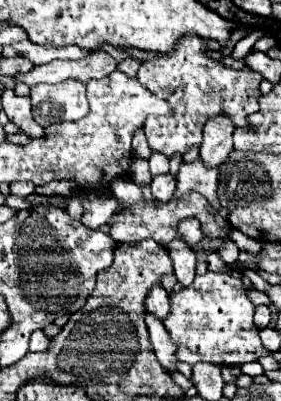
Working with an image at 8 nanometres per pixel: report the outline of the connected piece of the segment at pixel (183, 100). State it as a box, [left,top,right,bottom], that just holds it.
[137,37,263,157]

